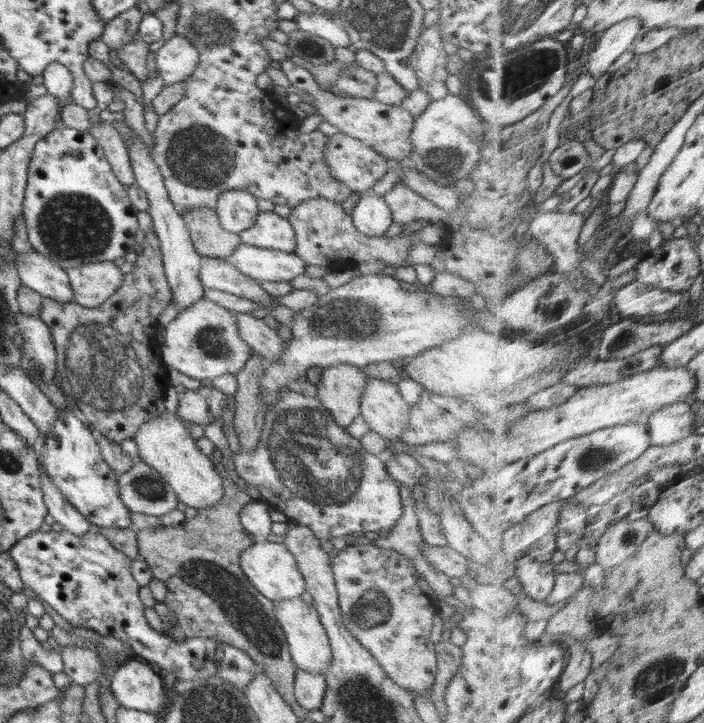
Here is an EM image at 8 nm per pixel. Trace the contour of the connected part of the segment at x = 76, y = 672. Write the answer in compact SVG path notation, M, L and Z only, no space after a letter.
M60 645L57 653L64 662L64 674L79 686L95 682L103 671L99 655L88 647Z

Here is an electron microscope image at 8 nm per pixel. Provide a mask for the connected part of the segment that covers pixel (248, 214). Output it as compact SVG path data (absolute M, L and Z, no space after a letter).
M246 189L220 193L214 209L220 226L232 234L239 234L250 228L259 214L256 200L256 197Z

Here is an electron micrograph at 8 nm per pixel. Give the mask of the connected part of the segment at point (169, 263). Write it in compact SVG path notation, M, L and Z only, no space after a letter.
M132 129L130 140L132 141L127 146L130 166L132 166L132 172L134 172L134 178L136 178L136 185L146 192L146 198L148 198L149 203L147 214L152 218L153 231L158 237L159 247L163 254L164 274L171 288L171 297L178 303L178 309L182 311L182 309L194 305L196 301L202 299L204 296L205 288L202 286L202 282L198 280L202 257L194 250L194 246L192 246L190 232L186 228L184 218L173 208L172 202L169 200L170 198L164 186L163 176L152 158L151 148L146 146L134 129Z

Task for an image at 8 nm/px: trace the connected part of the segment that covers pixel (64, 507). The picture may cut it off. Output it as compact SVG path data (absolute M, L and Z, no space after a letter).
M41 465L40 474L43 501L47 508L47 514L54 518L54 522L60 524L64 531L78 537L92 530L92 524L70 502L64 500L62 494L49 482L49 477Z

